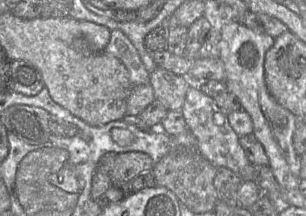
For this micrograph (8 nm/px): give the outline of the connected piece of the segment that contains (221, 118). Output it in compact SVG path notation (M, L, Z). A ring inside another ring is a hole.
M190 82L181 107L187 129L197 140L197 150L216 167L226 167L236 173L242 181L255 181L254 165L248 160L240 145L239 135L228 121L228 113L221 109L212 96L203 93L196 83Z

